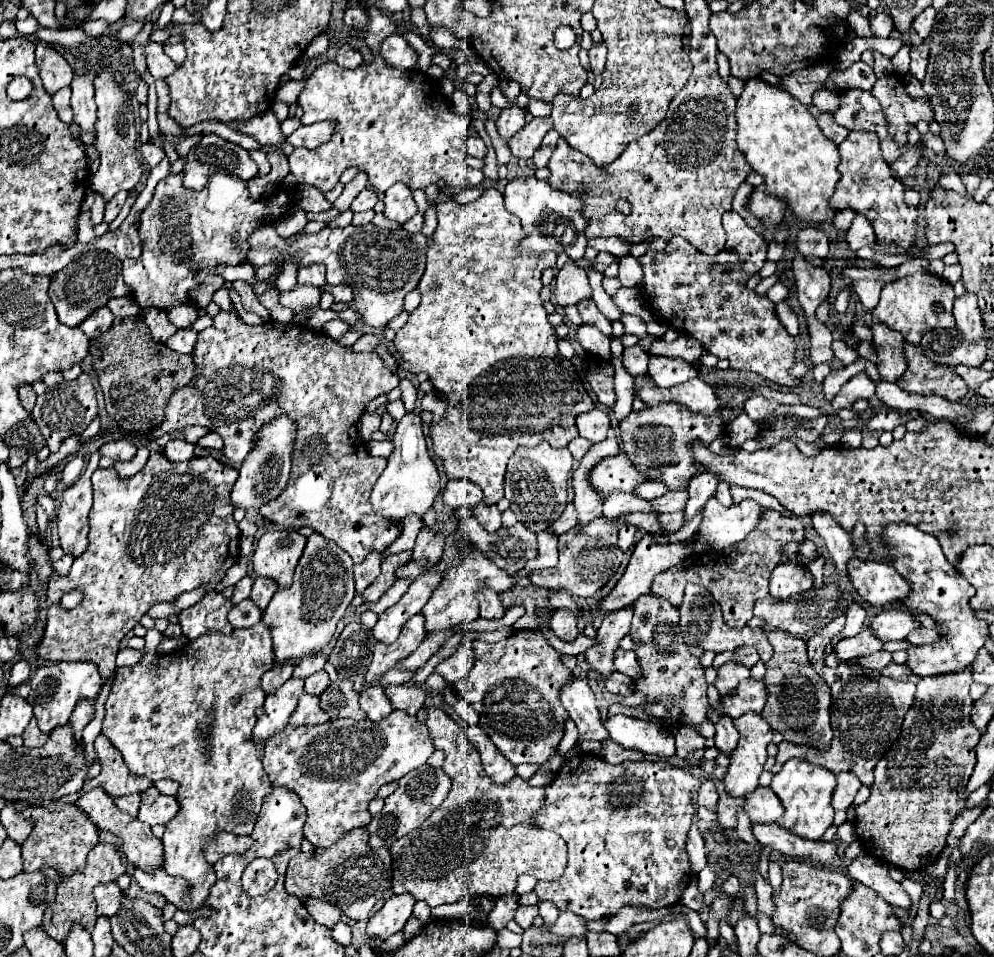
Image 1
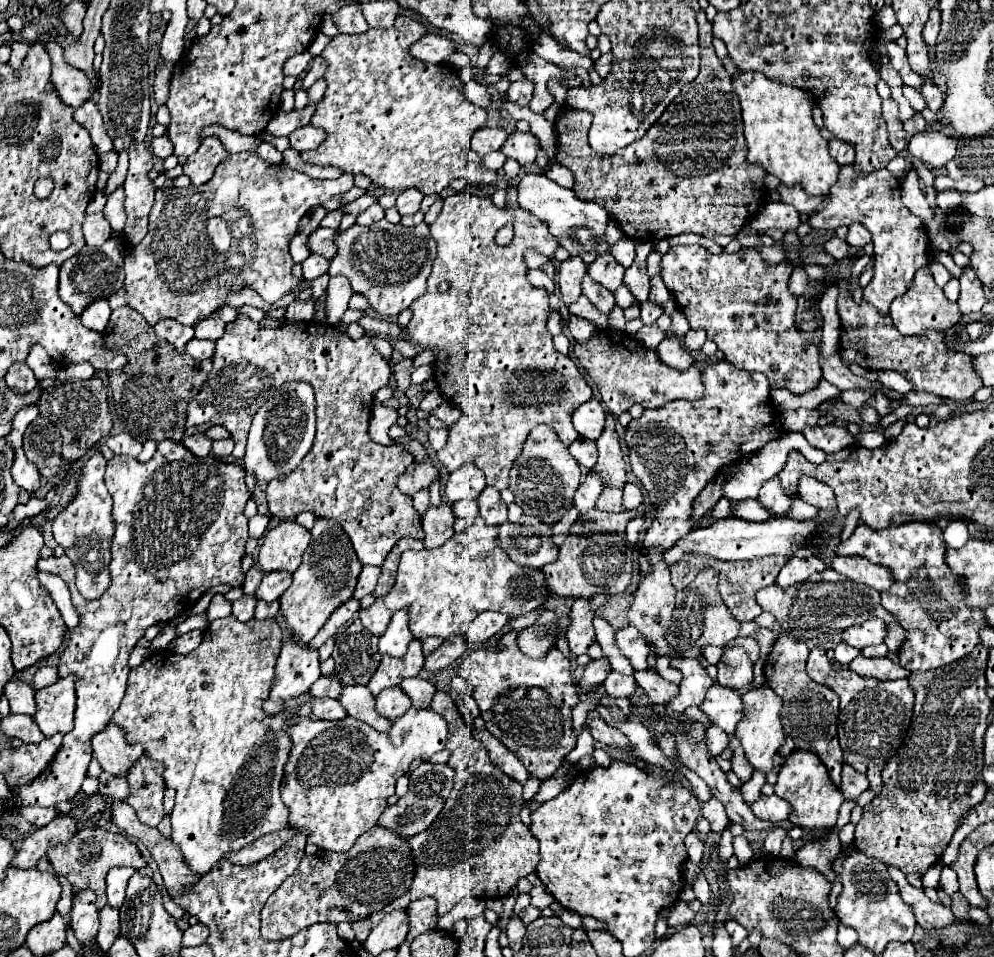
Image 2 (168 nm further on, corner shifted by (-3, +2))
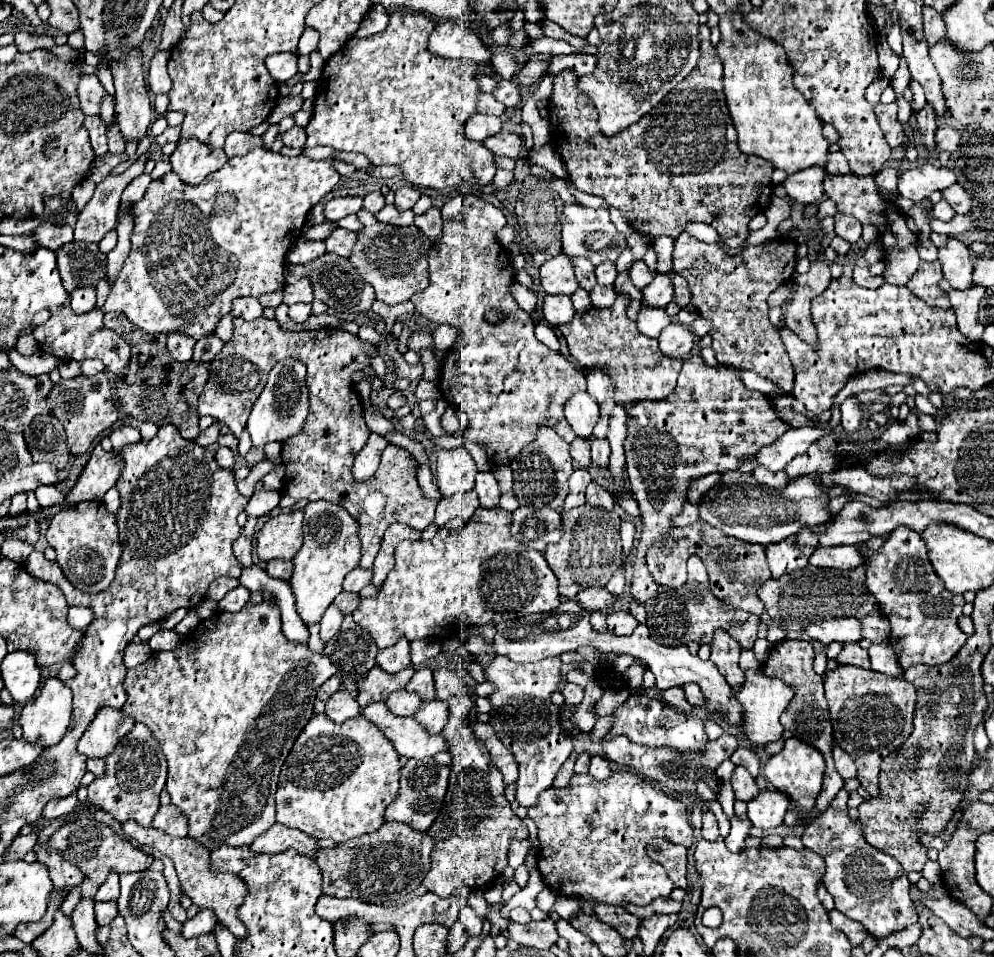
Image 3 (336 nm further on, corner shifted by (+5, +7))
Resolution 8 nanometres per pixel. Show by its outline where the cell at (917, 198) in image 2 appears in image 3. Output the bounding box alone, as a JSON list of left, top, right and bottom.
[930,215,976,237]

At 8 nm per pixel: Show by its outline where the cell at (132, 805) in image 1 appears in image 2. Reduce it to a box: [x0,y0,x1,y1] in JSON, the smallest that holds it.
[98,772,130,802]

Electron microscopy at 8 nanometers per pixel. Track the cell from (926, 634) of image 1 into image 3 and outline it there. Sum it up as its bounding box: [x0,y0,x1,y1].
[860,611,890,643]

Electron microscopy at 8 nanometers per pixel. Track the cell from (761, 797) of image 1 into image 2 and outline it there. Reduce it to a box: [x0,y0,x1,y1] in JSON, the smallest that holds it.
[750,794,790,824]

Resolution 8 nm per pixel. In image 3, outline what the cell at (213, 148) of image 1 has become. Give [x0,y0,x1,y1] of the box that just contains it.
[170,137,228,185]

